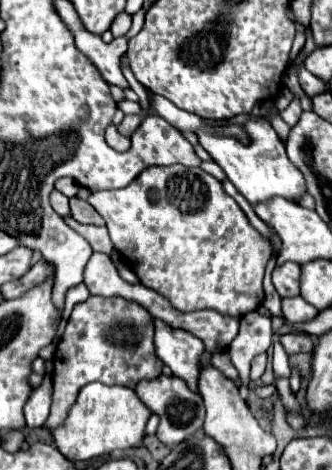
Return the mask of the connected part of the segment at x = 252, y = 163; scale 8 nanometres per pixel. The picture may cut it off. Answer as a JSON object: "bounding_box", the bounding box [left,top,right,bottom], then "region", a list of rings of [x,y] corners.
{"bounding_box":[198,120,306,202],"region":[[[252,120],[246,122],[246,130],[250,136],[250,144],[240,144],[236,138],[216,136],[206,130],[198,130],[198,140],[204,146],[204,150],[210,152],[214,162],[226,172],[228,180],[238,188],[238,192],[250,202],[266,202],[270,198],[282,196],[290,202],[300,202],[300,198],[306,194],[306,180],[302,178],[302,172],[288,160],[286,150],[270,122],[264,120]]]}

